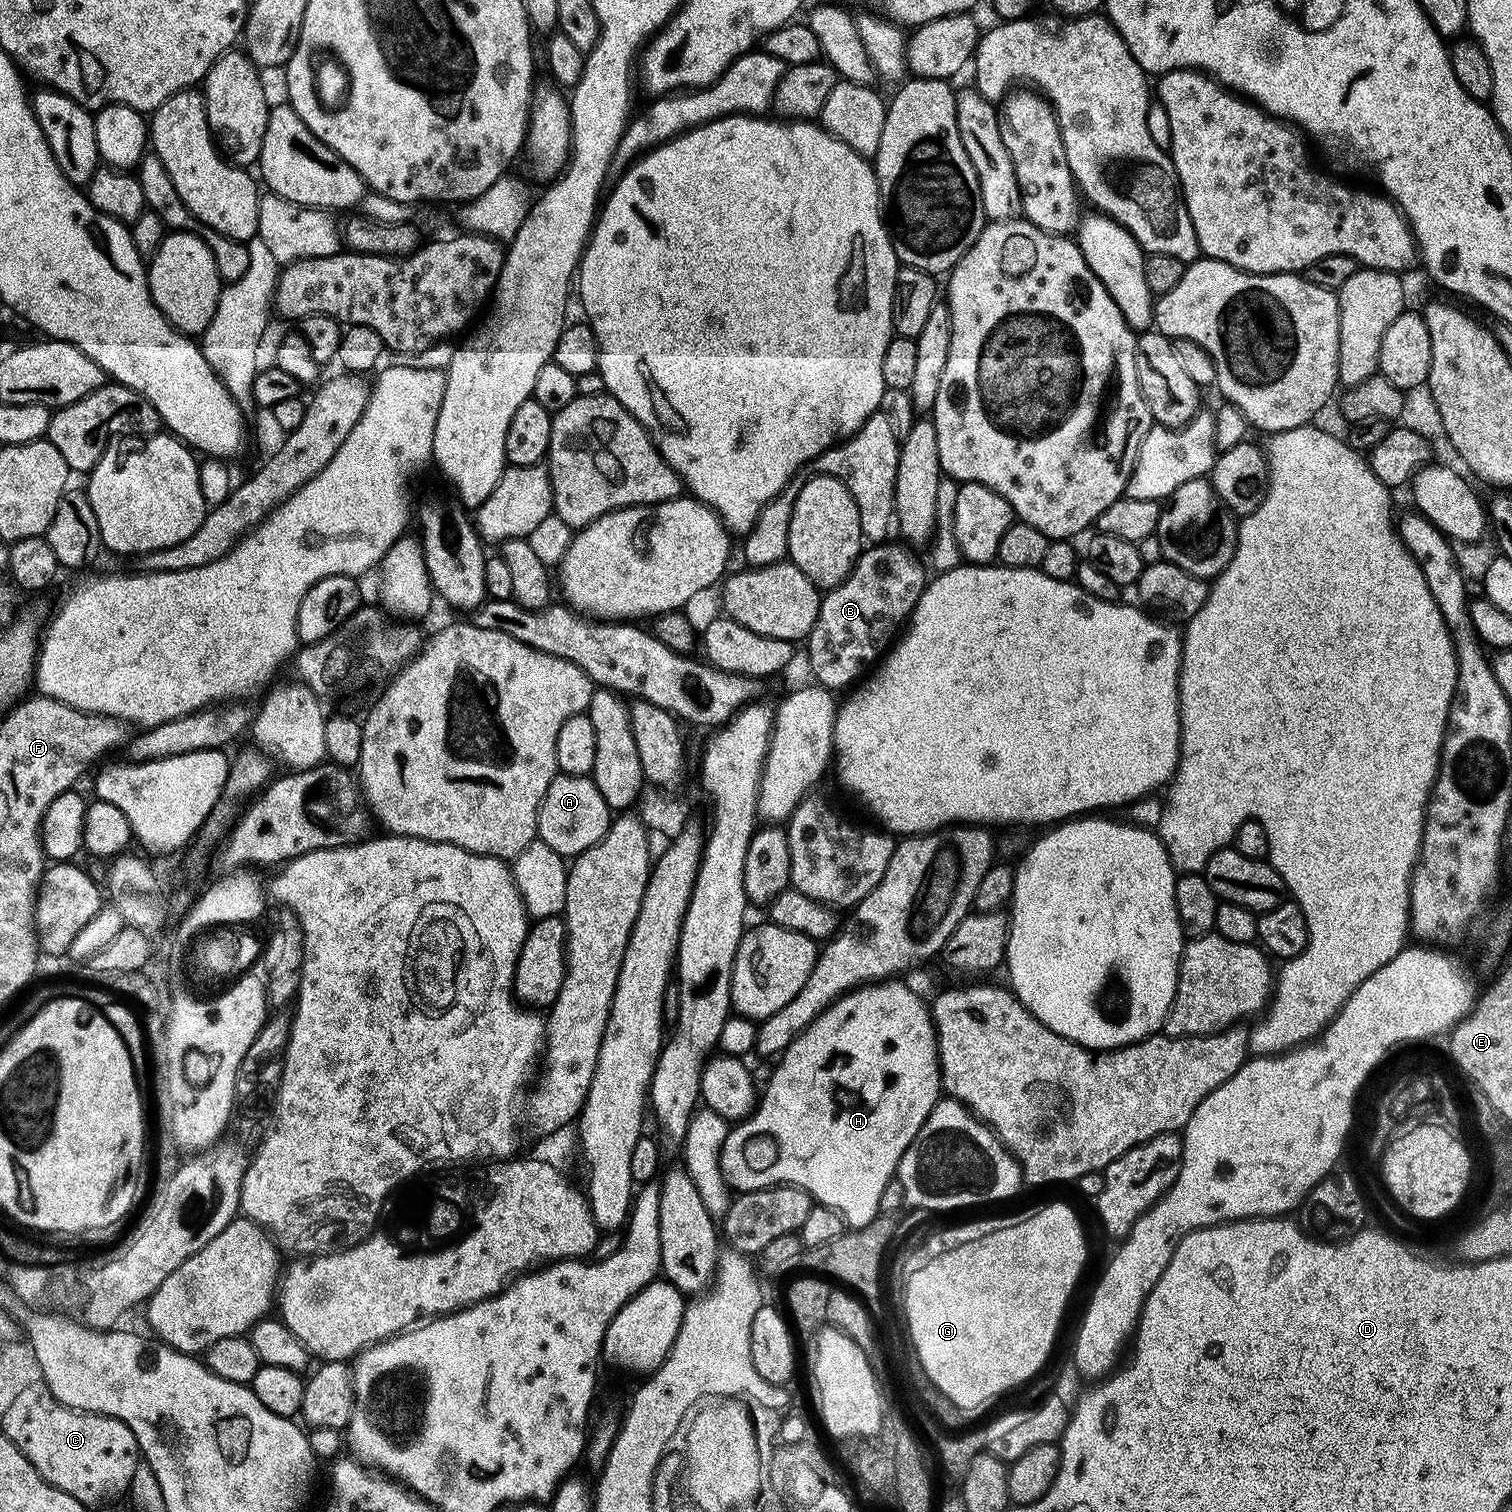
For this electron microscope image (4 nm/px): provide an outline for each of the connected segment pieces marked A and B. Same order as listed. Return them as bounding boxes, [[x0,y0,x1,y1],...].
[[537,773,612,858],[806,542,926,690]]

